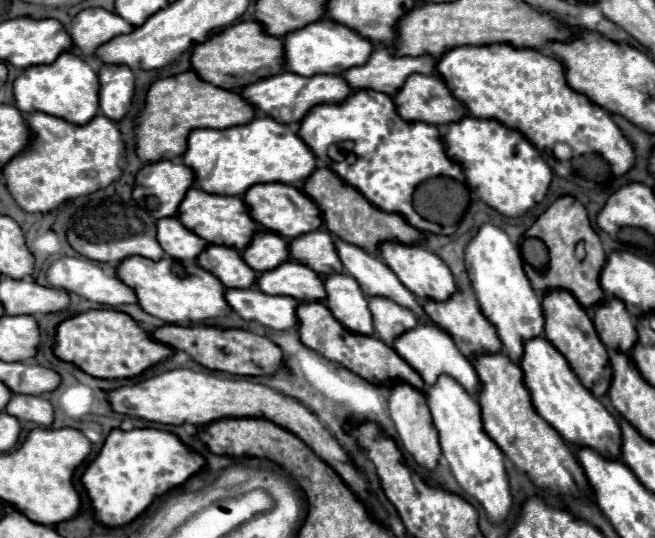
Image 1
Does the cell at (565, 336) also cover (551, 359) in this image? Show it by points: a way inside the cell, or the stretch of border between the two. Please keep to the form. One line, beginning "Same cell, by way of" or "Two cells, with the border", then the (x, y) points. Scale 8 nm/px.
Two cells, with the border (544, 335), (565, 357), (565, 360), (568, 361), (581, 384), (602, 400)

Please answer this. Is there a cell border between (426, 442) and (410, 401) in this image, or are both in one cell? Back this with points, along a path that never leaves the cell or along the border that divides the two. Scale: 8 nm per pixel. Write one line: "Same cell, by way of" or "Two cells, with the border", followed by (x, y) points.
Same cell, by way of (417, 418)

